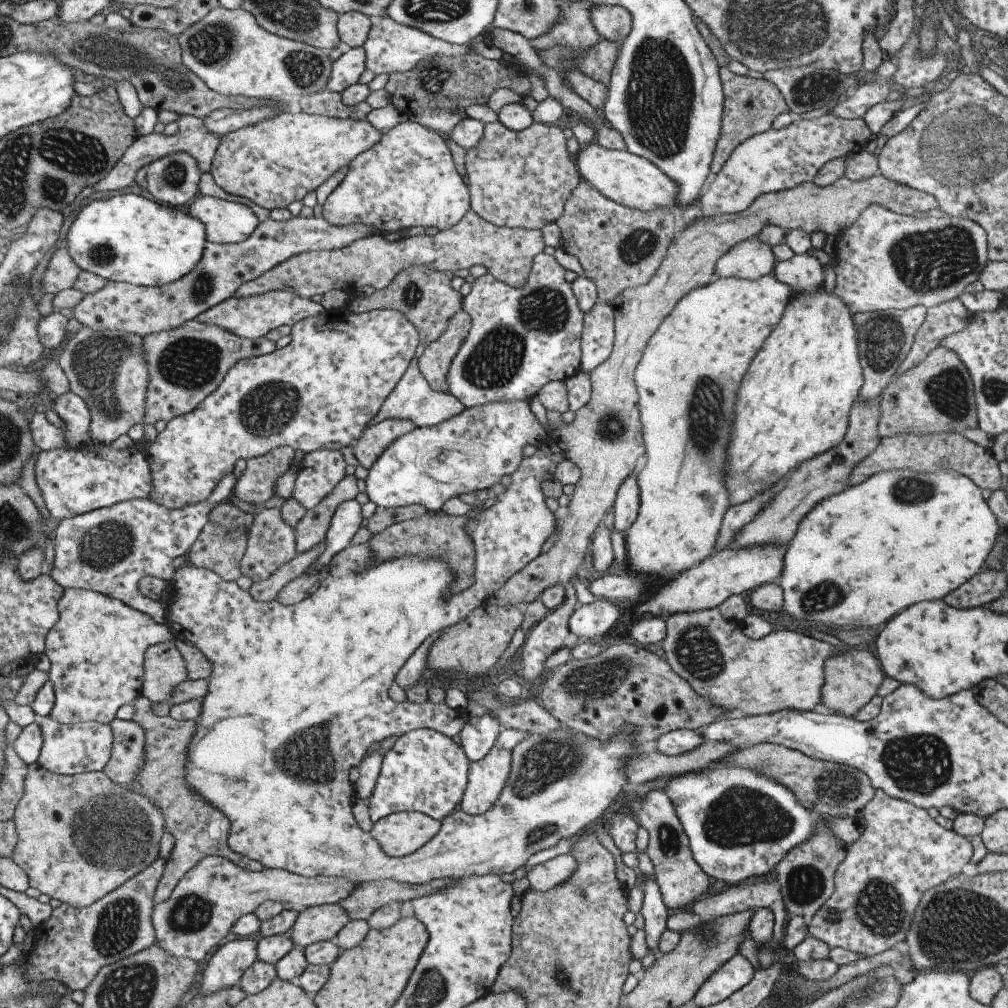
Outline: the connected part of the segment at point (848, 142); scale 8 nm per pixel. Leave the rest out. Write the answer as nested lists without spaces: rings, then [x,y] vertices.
[[[821,116],[818,119],[799,119],[780,129],[770,128],[762,133],[750,136],[729,155],[723,166],[716,172],[716,178],[706,182],[700,197],[703,217],[729,215],[745,210],[763,193],[774,193],[801,183],[811,183],[815,173],[831,159],[843,159],[846,154],[865,148],[865,144],[873,137],[862,117],[840,119],[839,117]]]

